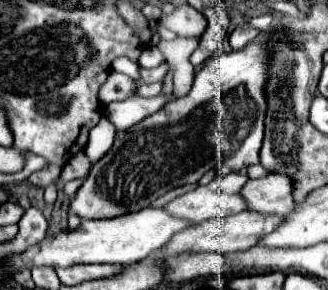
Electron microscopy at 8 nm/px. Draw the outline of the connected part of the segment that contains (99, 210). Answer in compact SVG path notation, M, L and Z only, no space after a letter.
M260 34L252 44L236 52L218 54L212 62L204 64L204 68L194 76L192 90L184 98L166 102L156 114L148 116L146 120L134 124L124 132L118 132L114 148L90 168L88 178L84 180L84 184L76 192L76 198L70 204L70 212L78 214L84 220L122 216L146 208L150 202L154 202L158 196L166 194L172 188L184 184L196 184L210 168L228 164L230 170L240 172L252 164L258 164L260 162L258 152L264 138L264 112L266 112L264 106L264 80L268 78L266 38L268 34Z

